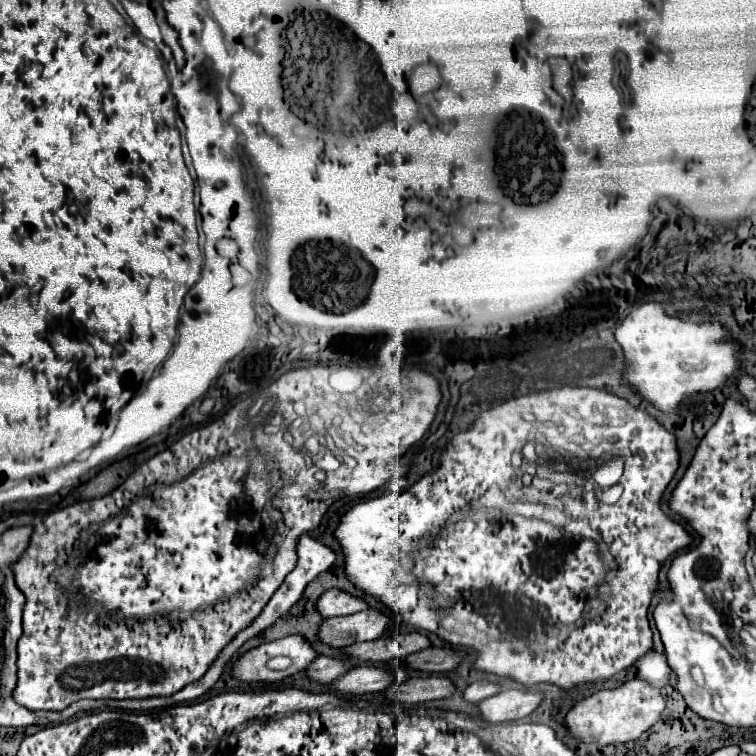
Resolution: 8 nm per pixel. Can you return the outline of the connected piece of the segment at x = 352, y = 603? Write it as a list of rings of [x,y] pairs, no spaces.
[[[327,589],[315,603],[317,613],[327,619],[327,617],[341,617],[341,615],[351,615],[357,611],[367,609],[367,603],[363,599],[351,597],[345,591],[339,589]]]

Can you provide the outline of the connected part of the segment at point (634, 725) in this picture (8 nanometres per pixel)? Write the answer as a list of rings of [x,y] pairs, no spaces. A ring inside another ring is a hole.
[[[633,679],[625,681],[617,689],[603,689],[593,693],[591,697],[581,699],[575,707],[565,715],[567,733],[581,743],[597,743],[597,745],[615,745],[639,739],[651,725],[655,725],[665,709],[665,701],[659,691],[647,685],[645,681]]]

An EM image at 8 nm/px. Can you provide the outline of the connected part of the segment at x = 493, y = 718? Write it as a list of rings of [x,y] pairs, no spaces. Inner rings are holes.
[[[501,691],[491,699],[483,699],[477,703],[479,715],[487,723],[503,723],[503,721],[517,721],[527,717],[531,711],[539,707],[543,701],[541,693],[537,691]]]

